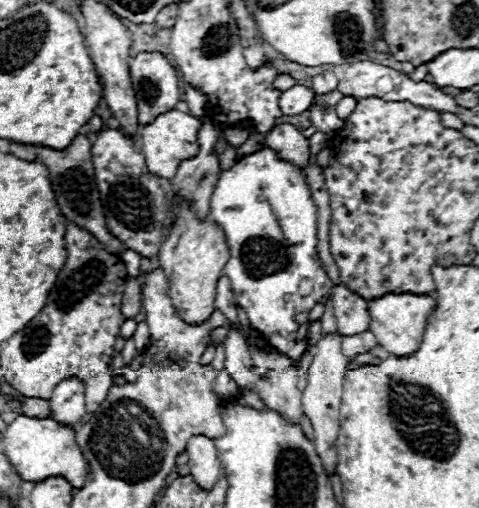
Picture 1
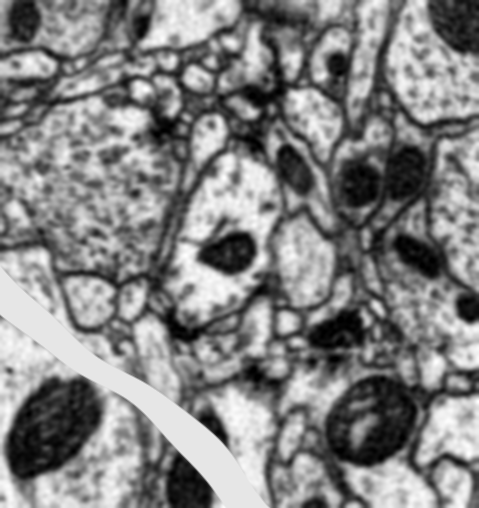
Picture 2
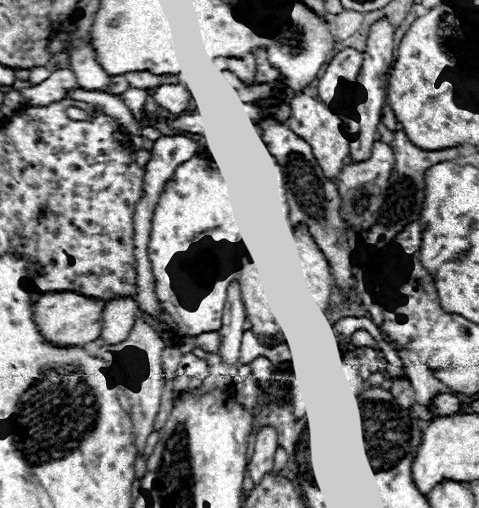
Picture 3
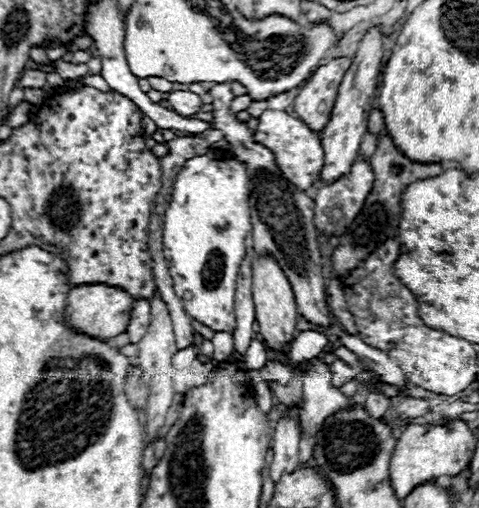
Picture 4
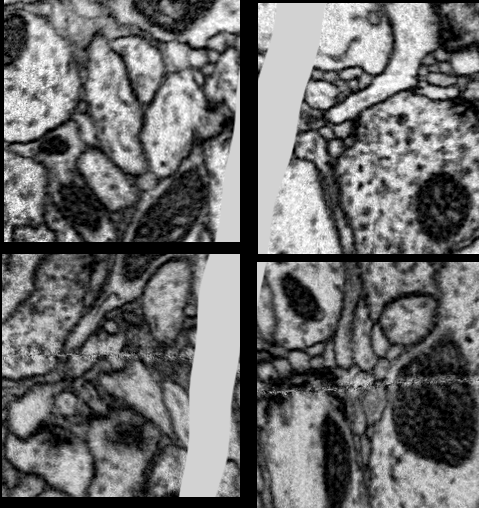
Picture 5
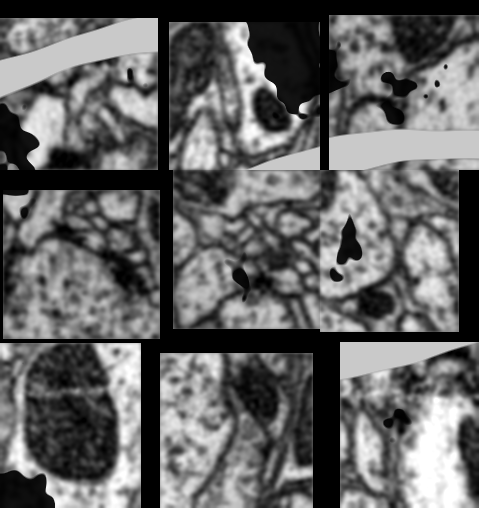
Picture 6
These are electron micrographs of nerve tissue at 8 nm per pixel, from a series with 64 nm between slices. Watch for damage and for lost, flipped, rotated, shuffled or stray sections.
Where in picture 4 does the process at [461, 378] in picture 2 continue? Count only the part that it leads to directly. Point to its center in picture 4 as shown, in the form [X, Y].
[412, 409]

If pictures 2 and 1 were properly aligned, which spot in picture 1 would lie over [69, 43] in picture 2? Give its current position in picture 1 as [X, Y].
[420, 47]

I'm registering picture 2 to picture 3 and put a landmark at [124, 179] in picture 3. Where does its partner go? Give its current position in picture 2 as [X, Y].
[164, 169]

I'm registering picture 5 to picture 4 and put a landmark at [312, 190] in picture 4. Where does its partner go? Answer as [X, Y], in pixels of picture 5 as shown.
[147, 178]

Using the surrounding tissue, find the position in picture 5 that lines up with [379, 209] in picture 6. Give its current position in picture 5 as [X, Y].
[66, 52]

